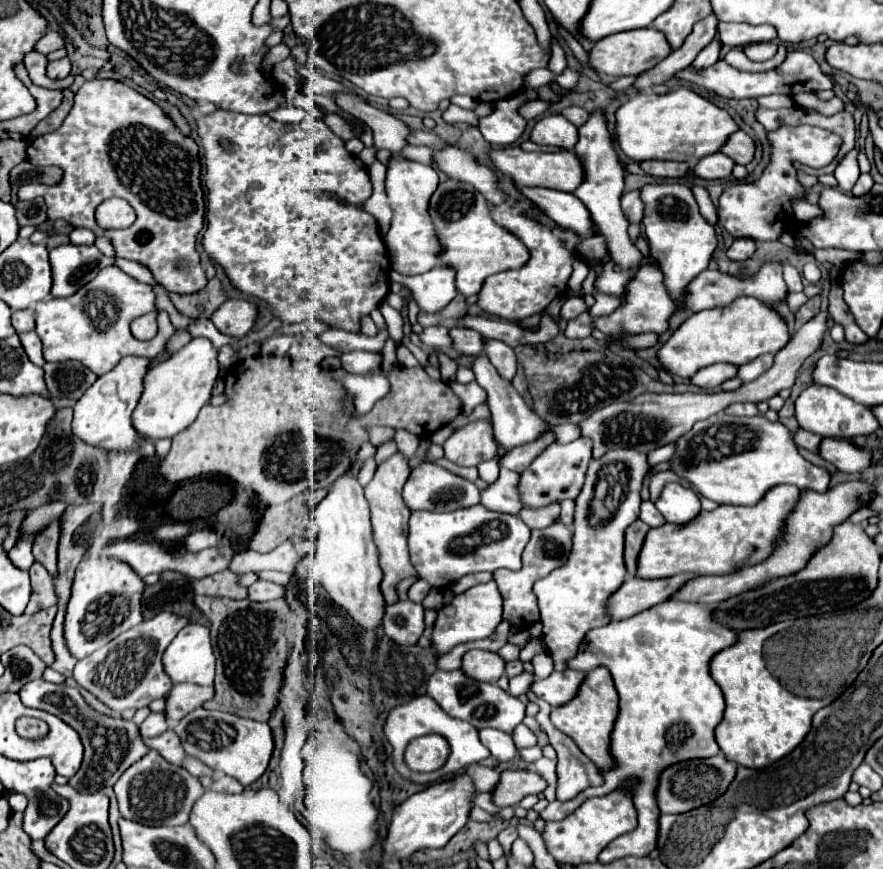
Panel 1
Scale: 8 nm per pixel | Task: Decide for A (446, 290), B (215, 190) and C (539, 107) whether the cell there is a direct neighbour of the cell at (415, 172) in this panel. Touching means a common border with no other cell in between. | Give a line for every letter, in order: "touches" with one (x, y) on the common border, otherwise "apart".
A: touches (414, 274)
B: touches (387, 253)
C: apart

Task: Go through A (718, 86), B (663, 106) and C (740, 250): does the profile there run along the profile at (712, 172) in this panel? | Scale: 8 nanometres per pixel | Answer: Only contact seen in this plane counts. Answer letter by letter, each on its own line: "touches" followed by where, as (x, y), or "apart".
A: apart
B: touches (704, 157)
C: apart

